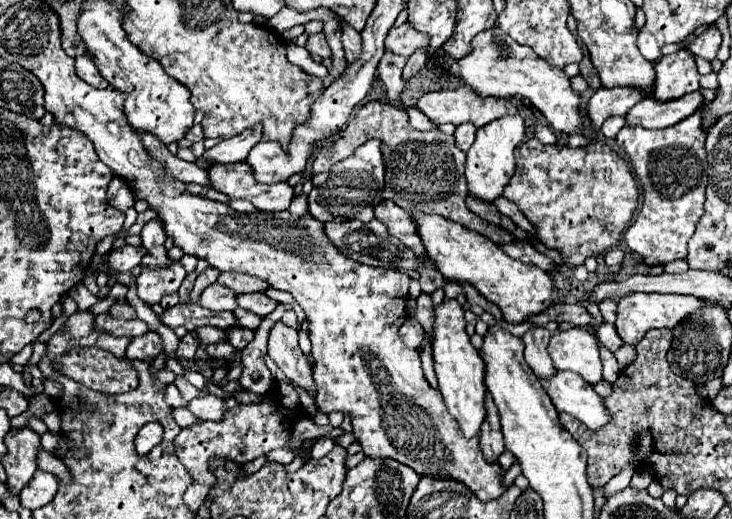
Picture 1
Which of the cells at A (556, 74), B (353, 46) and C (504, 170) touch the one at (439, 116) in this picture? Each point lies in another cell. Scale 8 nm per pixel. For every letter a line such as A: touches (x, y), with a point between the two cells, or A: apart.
A: touches (495, 96)
B: apart
C: touches (502, 117)

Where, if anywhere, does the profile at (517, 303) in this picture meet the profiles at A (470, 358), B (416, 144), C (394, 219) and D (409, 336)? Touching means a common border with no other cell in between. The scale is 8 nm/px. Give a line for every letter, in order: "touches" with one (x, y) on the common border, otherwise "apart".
A: apart
B: touches (458, 223)
C: touches (418, 232)
D: apart

